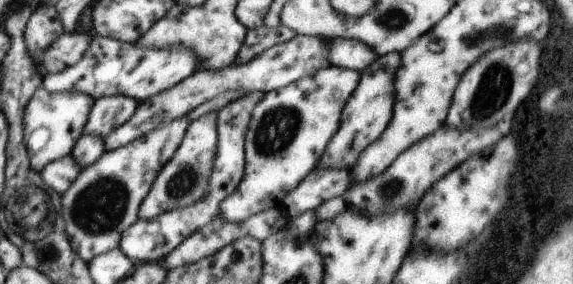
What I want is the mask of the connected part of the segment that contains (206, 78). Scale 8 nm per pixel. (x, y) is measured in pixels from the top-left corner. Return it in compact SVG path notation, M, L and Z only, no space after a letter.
M295 34L288 42L277 44L265 50L262 54L246 64L233 63L229 68L218 72L199 70L193 72L188 78L177 83L172 88L166 89L156 96L139 101L135 113L121 127L114 129L107 137L104 137L104 146L107 150L116 150L128 143L143 137L165 122L172 122L181 116L187 116L202 103L213 99L225 90L245 90L246 92L258 91L267 93L285 85L289 85L303 75L309 76L320 69L330 65L327 57L327 41L317 36L305 36Z

